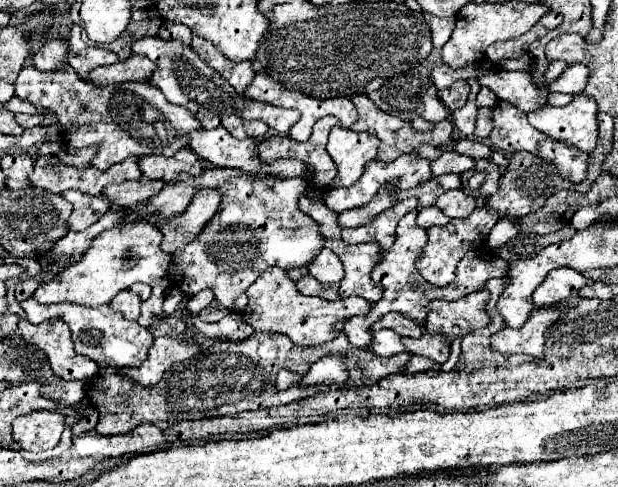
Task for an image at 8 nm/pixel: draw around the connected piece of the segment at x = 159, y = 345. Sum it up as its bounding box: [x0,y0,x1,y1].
[117,336,199,386]

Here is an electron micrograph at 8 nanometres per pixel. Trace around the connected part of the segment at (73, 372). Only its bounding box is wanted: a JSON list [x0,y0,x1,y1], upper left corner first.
[19,308,97,380]

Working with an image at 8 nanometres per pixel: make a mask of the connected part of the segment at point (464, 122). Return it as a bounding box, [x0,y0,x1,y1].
[453,104,477,136]

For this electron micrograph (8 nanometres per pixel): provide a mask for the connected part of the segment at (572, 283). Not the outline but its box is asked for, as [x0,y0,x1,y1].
[533,268,589,308]

